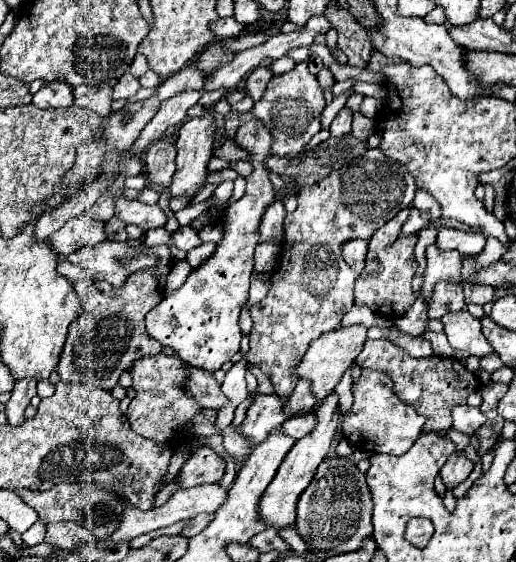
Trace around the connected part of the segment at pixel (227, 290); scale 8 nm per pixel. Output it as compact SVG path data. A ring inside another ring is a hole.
M249 121L243 129L239 129L237 145L253 155L251 165L255 169L247 177L245 197L233 203L223 215L225 235L217 245L215 255L199 269L191 271L181 289L167 291L163 301L145 317L145 329L151 337L155 337L163 347L171 347L183 363L211 373L221 369L221 365L231 361L231 357L239 351L239 313L249 295L259 221L271 199L275 199L275 189L267 179L269 171L263 165L265 157L269 157L267 149L271 149L271 133L267 133L259 121Z

